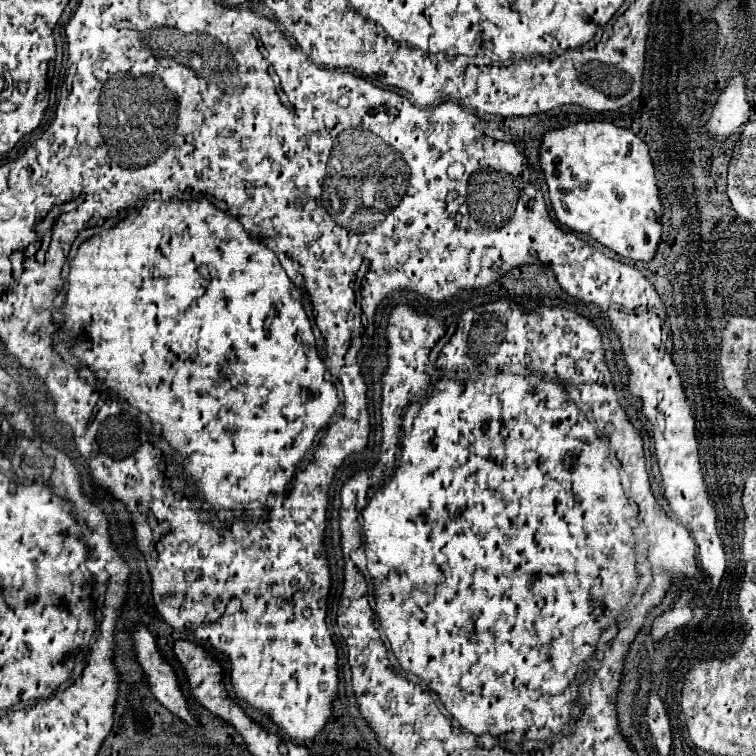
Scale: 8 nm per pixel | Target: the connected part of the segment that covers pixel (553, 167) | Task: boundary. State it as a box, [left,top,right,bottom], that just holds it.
[540,122,662,262]

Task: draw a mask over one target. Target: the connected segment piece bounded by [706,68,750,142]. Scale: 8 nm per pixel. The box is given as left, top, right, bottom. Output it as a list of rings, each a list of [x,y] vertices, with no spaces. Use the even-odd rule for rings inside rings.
[[[736,68],[734,72],[736,74],[730,80],[730,88],[724,90],[720,102],[712,108],[712,118],[706,126],[706,130],[720,142],[732,136],[748,120],[750,112],[750,104],[746,102],[744,74],[740,72],[740,68]]]

